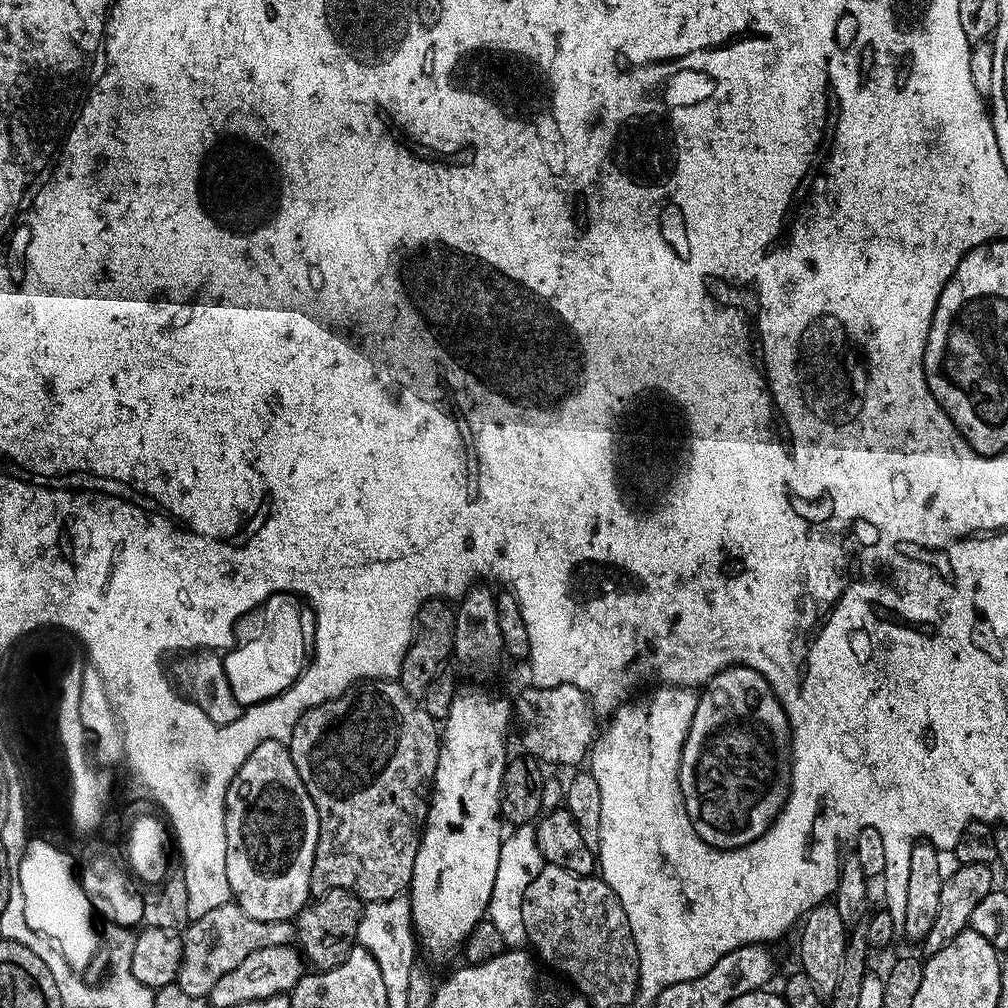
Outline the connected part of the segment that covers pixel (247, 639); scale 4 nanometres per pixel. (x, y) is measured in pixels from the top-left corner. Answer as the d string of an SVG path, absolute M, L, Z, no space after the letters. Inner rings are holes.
M272 588L267 592L272 598L270 602L254 606L252 612L245 614L241 623L236 626L237 637L242 638L235 646L225 650L216 648L218 666L226 670L228 690L231 696L242 702L243 718L247 711L256 706L262 706L270 698L279 696L281 692L291 688L296 683L294 672L300 677L304 674L304 667L308 664L308 658L302 658L302 642L310 634L318 634L320 623L319 613L312 610L308 616L296 616L296 602L294 594L282 592L282 589ZM288 626L288 630L286 630ZM298 662L302 666L298 666Z

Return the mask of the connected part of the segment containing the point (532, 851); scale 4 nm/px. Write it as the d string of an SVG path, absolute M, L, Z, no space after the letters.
M517 825L512 832L500 843L498 873L495 875L494 890L491 891L486 916L494 922L494 926L498 926L498 934L502 934L505 945L509 949L520 950L528 944L526 926L522 923L522 898L527 886L541 872L544 863L533 825Z

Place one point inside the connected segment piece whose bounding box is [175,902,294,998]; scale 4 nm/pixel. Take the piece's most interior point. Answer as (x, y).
(214, 943)

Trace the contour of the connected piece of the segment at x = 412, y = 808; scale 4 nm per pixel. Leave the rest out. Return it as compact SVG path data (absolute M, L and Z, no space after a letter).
M395 679L366 680L357 683L338 698L306 710L302 718L298 718L298 726L294 726L294 734L286 743L294 758L294 766L298 766L302 786L306 786L306 794L310 794L314 802L314 810L318 810L318 842L310 874L310 889L313 893L323 894L332 888L341 888L354 893L361 902L371 902L394 898L409 891L414 874L414 858L418 858L420 837L424 835L424 824L428 821L428 806L440 753L440 737L437 721L432 720L424 707L417 703L413 696L406 694L404 687Z

